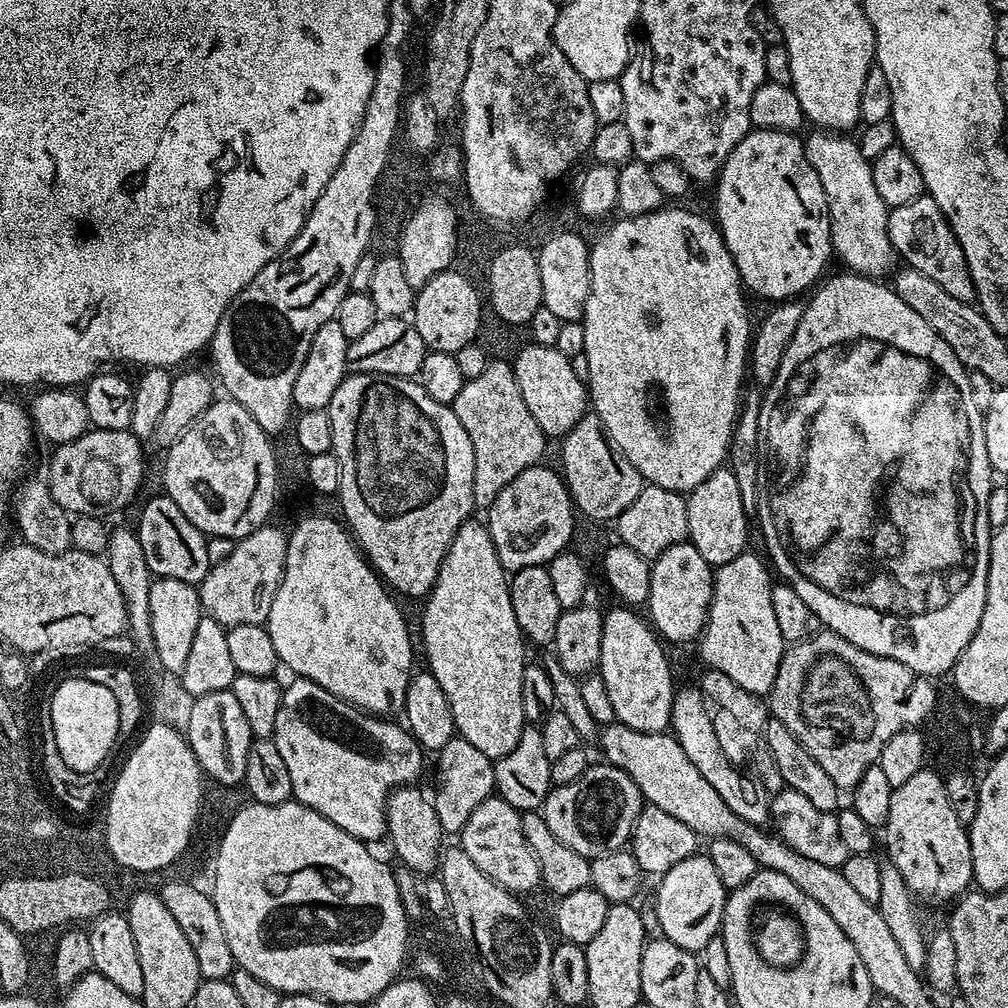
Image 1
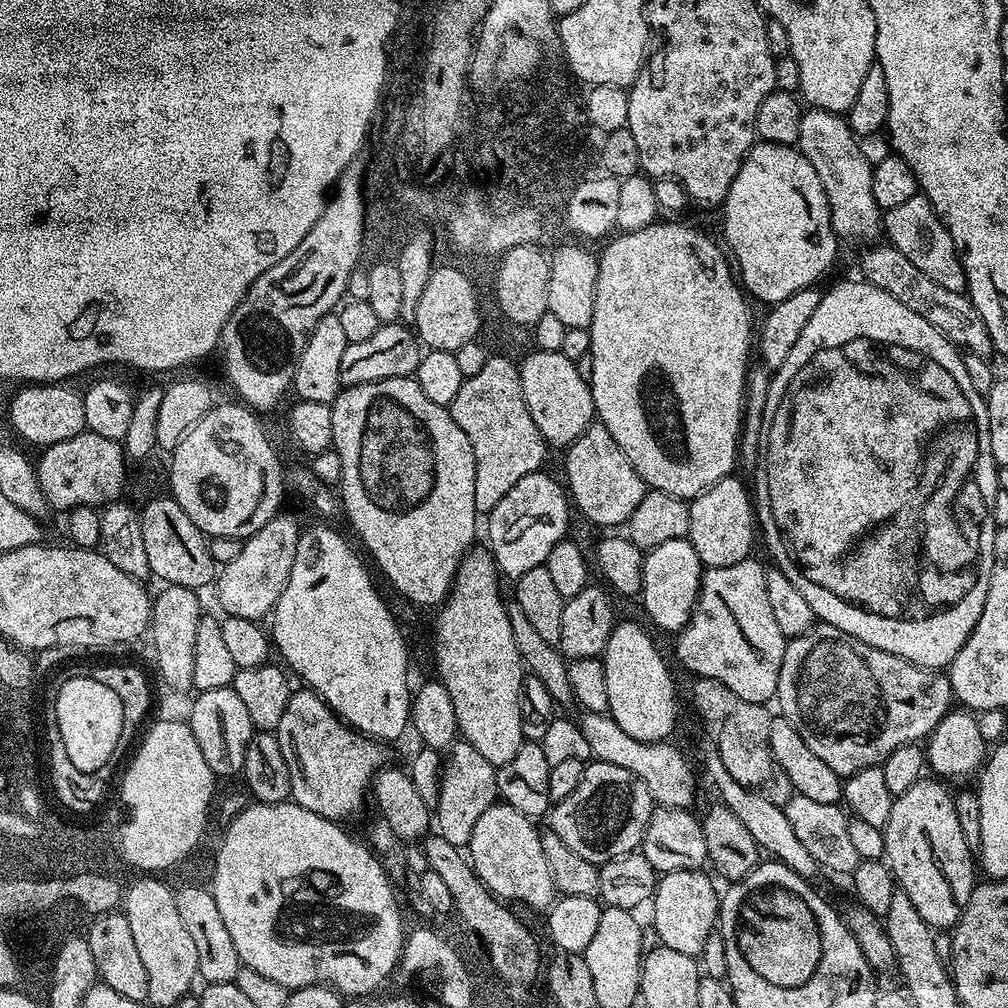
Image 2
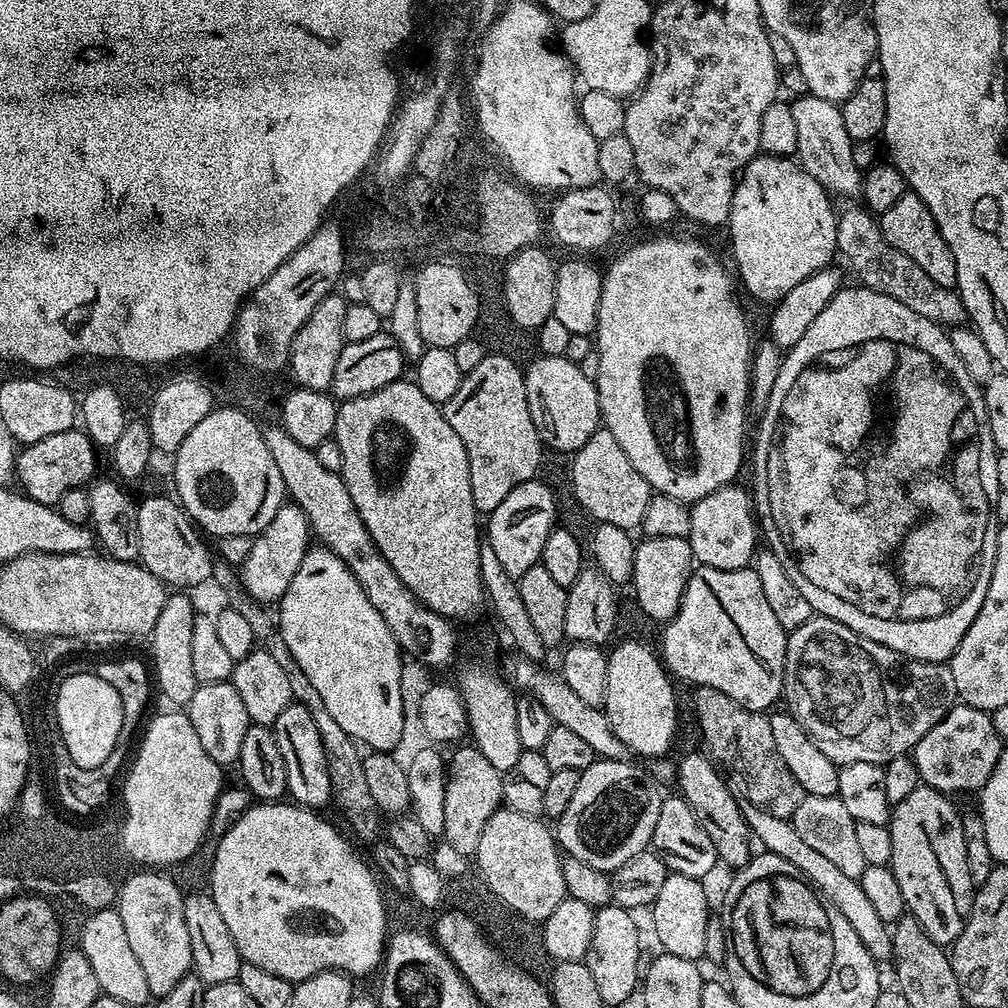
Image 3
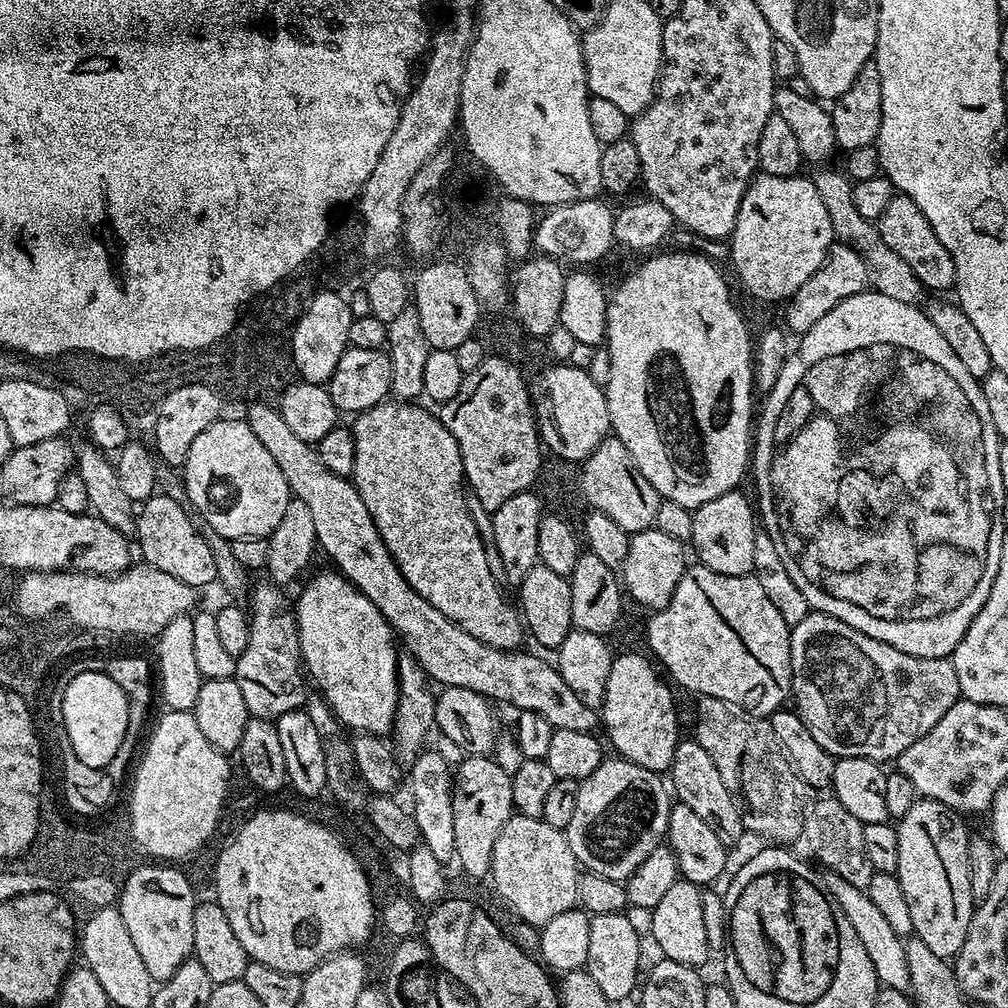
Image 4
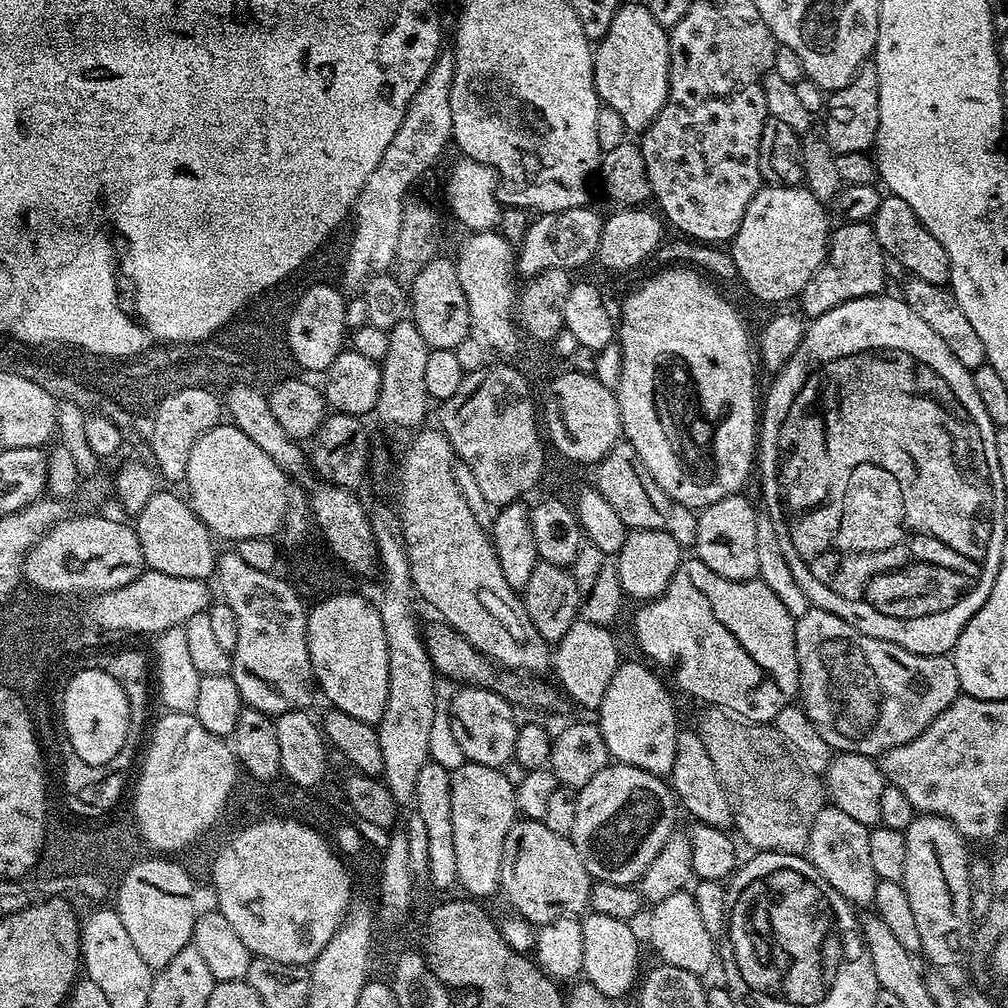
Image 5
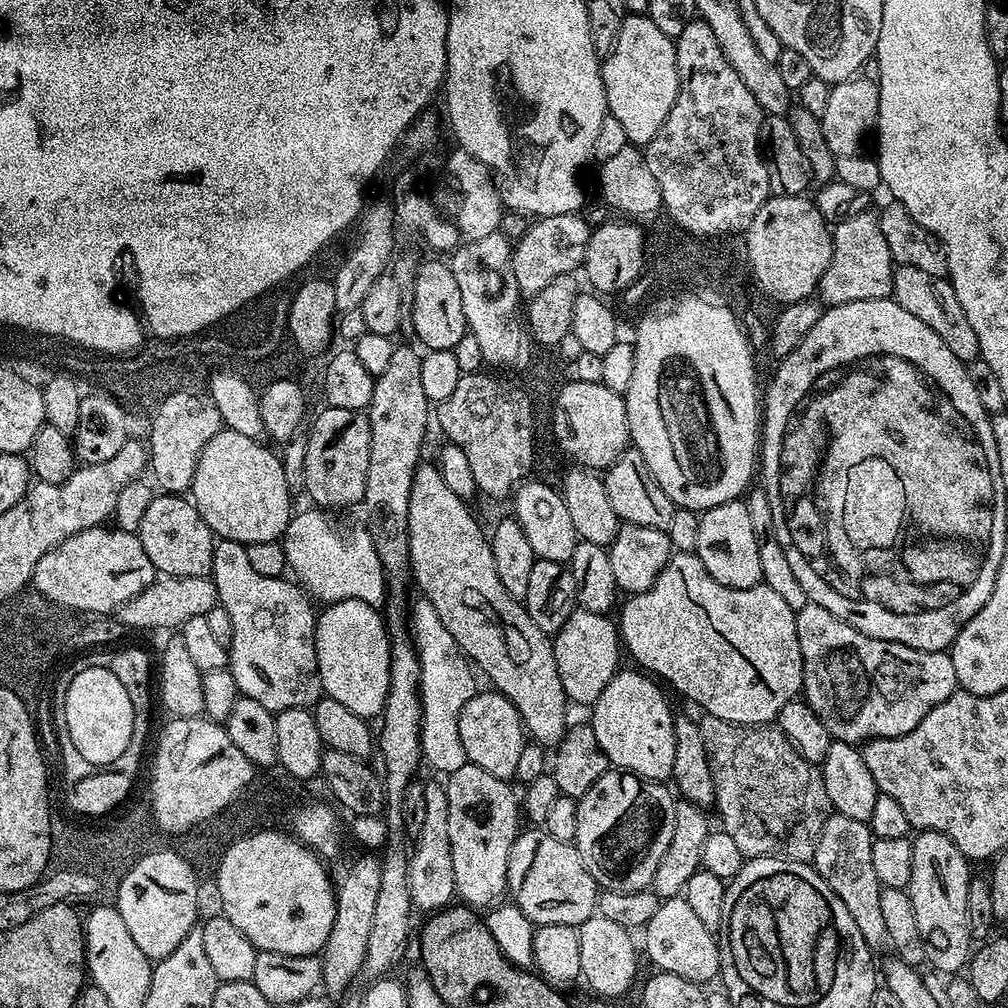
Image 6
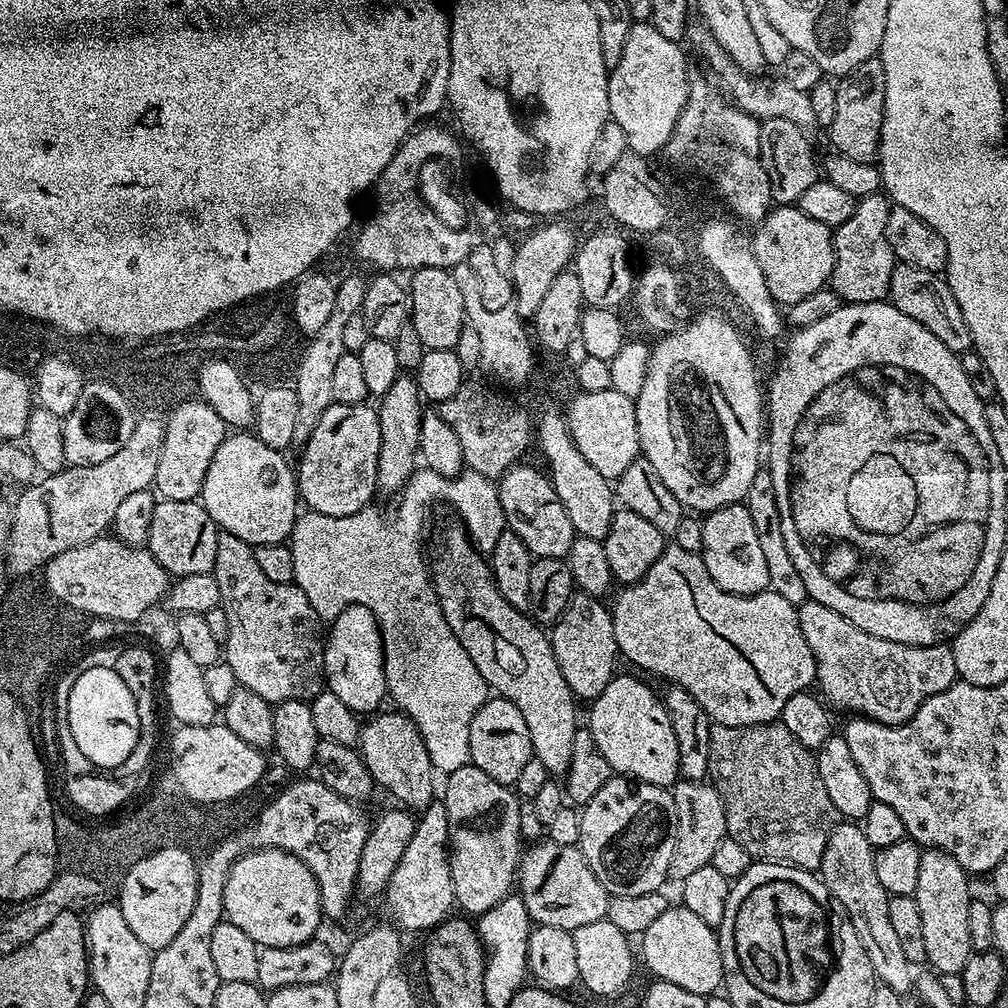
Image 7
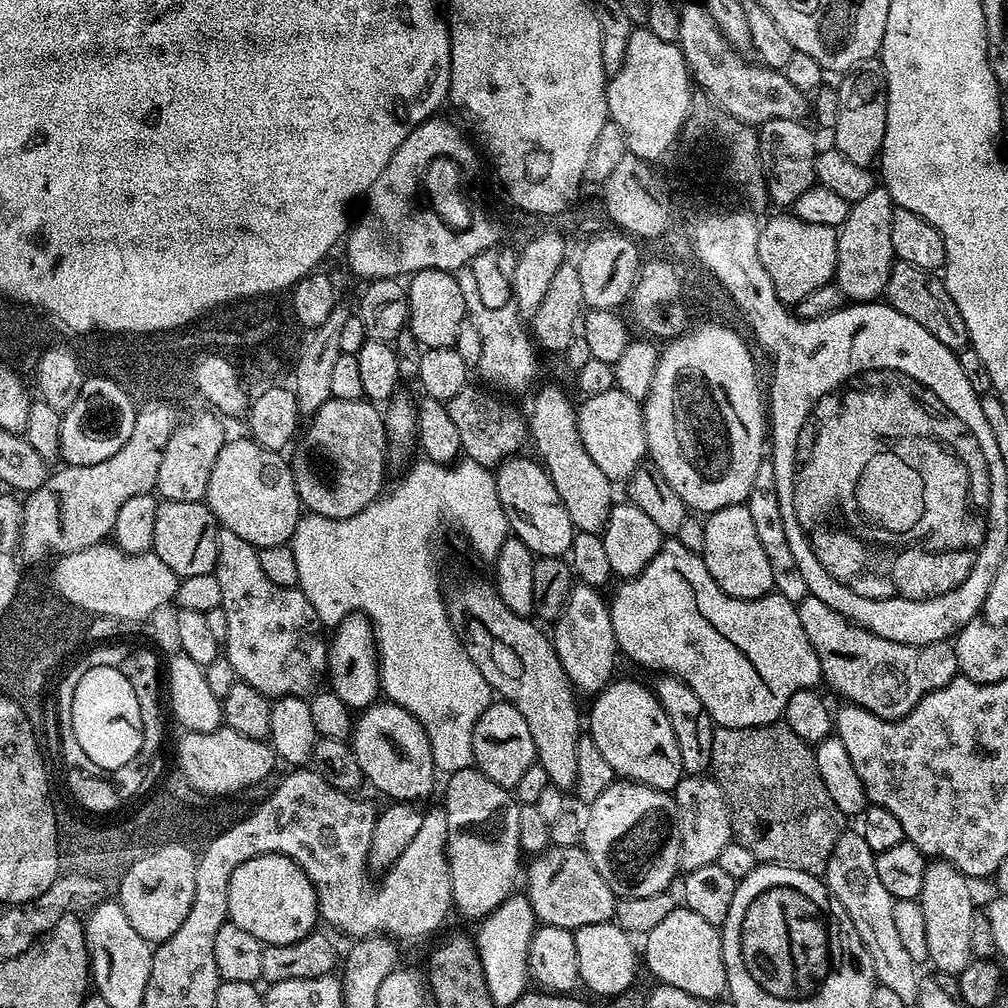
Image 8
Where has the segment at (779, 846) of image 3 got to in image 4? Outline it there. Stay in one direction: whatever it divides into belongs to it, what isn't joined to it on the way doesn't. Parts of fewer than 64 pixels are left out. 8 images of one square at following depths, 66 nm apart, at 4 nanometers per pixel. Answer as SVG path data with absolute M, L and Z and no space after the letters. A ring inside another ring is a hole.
M828 872L824 878L824 887L838 902L842 912L850 921L850 926L854 927L858 940L866 949L866 954L870 957L871 965L874 966L877 981L883 986L898 989L905 992L909 989L908 962L905 954L905 941L898 936L887 923L887 919L879 912L878 906L871 902L867 891L850 884L841 876L834 872Z

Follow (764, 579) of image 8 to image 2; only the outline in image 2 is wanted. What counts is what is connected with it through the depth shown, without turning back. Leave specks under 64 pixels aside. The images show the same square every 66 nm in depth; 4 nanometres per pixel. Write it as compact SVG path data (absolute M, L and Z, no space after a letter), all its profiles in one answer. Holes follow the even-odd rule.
M735 475L720 479L689 503L690 526L686 539L698 550L698 558L705 568L725 568L749 559L752 543L758 540L751 495Z

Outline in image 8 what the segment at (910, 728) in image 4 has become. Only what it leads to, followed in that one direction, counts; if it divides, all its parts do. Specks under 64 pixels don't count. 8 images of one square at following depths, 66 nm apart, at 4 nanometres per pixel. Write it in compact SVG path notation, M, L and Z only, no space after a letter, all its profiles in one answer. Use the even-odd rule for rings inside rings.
M808 596L798 605L802 630L818 654L823 683L841 692L857 708L865 708L884 720L900 720L926 694L945 688L956 679L960 667L956 649L947 640L929 644L890 642L878 634L853 624L838 614L822 598Z

